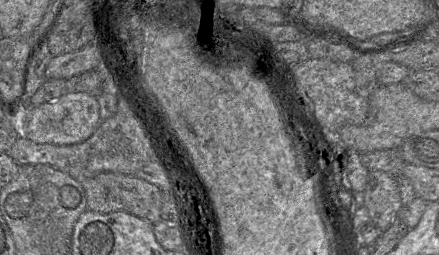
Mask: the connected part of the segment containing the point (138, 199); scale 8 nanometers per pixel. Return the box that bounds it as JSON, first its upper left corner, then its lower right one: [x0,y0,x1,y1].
[81,172,162,224]

